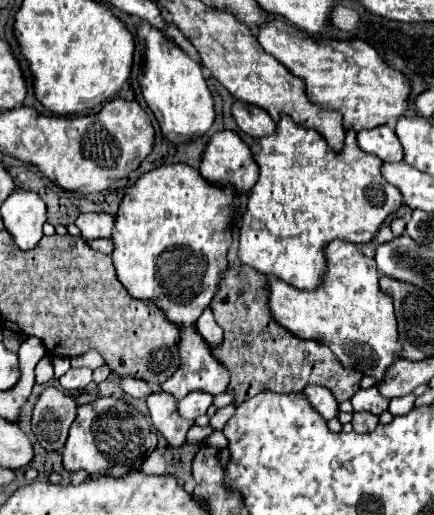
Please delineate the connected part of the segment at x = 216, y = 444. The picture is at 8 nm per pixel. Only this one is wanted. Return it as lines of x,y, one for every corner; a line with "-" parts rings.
213,430
213,432
203,440
203,444
207,444
207,446
211,444
213,448
219,450
219,448
225,448
225,446
227,446
227,438
225,438
219,430

